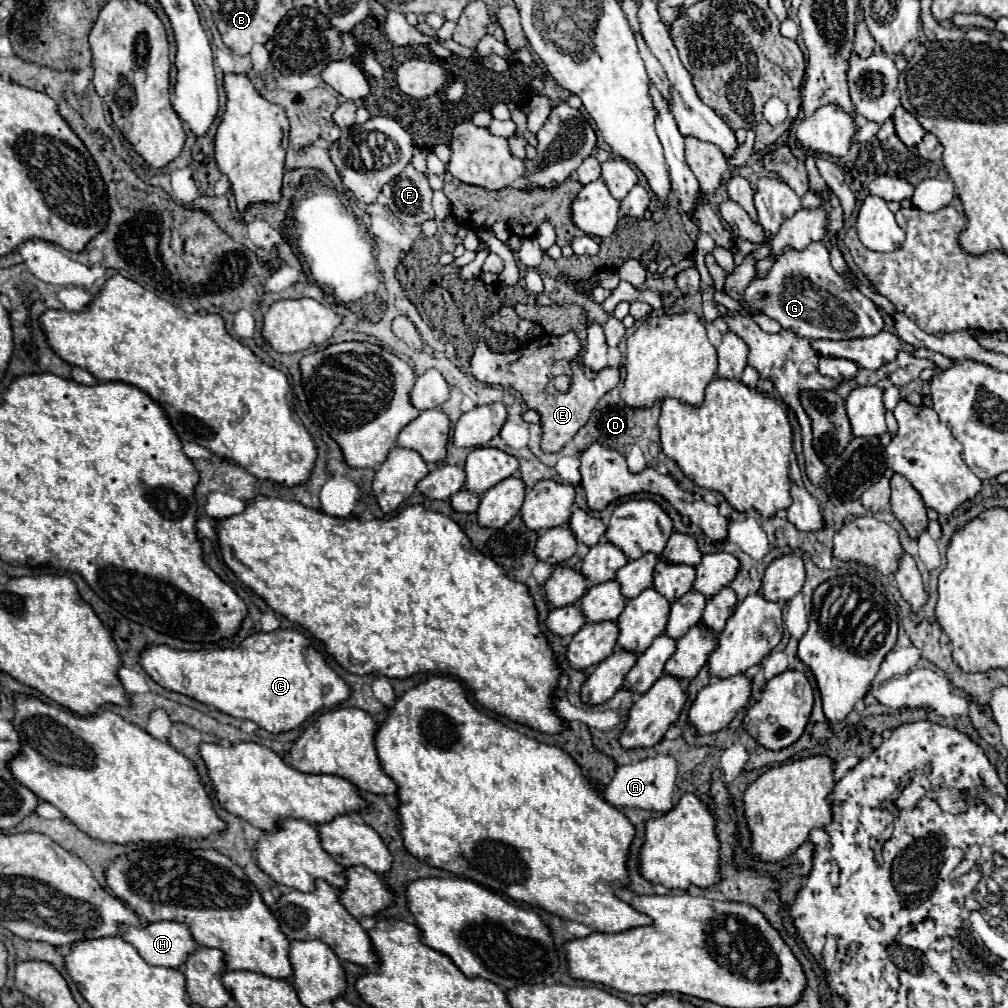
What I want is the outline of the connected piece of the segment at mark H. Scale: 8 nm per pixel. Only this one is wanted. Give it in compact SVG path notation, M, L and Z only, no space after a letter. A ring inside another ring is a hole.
M154 922L146 928L122 924L120 932L152 966L182 968L184 960L188 960L188 952L196 952L198 948L188 926L180 922Z

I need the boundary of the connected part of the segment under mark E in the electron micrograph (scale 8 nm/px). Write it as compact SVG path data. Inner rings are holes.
M568 332L562 336L550 336L544 334L544 340L532 340L532 344L526 344L510 354L498 354L494 350L488 348L488 344L484 344L482 340L476 344L474 356L470 360L472 366L472 376L484 384L490 386L506 386L506 388L514 388L522 394L524 402L528 408L536 410L540 414L540 424L544 430L542 436L542 452L560 452L564 448L564 444L588 422L592 408L596 406L596 402L612 388L616 388L618 380L620 380L620 372L618 368L604 368L600 370L592 380L590 378L572 378L570 380L570 388L564 394L548 394L546 386L548 386L548 376L546 370L550 368L550 364L554 360L566 358L566 360L576 360L578 358L578 350L580 350L580 342L578 338Z

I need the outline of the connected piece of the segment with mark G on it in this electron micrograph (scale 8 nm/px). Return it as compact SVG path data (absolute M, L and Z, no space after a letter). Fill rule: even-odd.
M812 242L804 250L786 250L780 258L776 258L772 270L764 280L752 280L744 290L744 298L766 316L776 320L784 330L794 332L800 338L808 340L846 340L860 336L874 336L884 328L884 320L880 310L874 306L870 298L866 298L858 288L850 286L842 276L838 276L830 266L828 248L822 242ZM796 280L808 280L810 286L792 286ZM814 288L832 294L836 300L836 308L844 312L830 312L824 304L824 312L820 312L820 296L814 296Z

